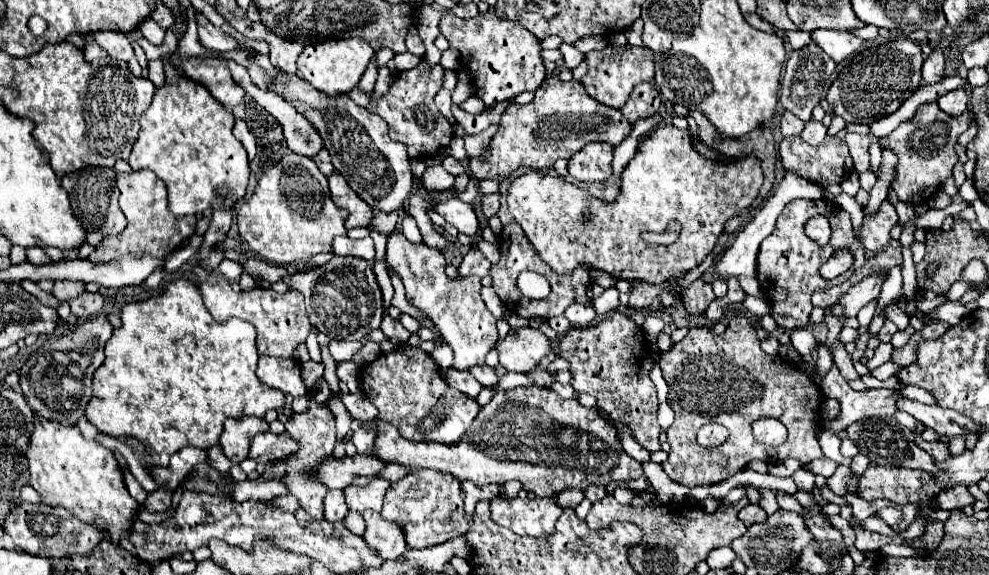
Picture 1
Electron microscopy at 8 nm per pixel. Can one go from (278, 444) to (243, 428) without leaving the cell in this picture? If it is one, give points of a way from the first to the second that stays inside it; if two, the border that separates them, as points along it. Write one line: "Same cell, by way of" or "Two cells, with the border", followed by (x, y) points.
Two cells, with the border (248, 458), (250, 453), (251, 441), (255, 438), (255, 435), (270, 432)

